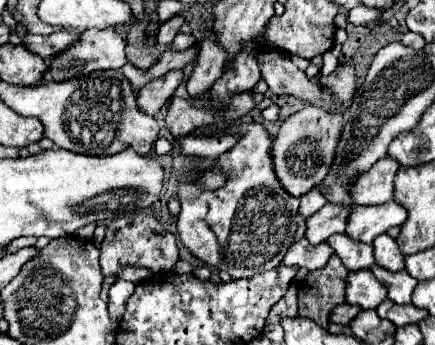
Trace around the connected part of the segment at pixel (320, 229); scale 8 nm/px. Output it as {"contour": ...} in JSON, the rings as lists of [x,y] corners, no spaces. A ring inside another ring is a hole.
{"contour":[[[328,203],[306,219],[306,237],[312,245],[326,241],[334,233],[344,233],[352,205]]]}

